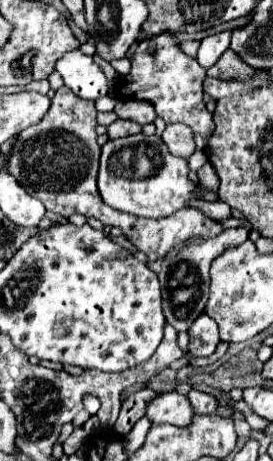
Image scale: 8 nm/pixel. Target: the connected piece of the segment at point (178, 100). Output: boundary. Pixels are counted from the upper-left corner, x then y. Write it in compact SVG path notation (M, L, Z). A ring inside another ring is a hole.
M161 33L159 37L141 41L131 57L131 71L127 73L127 83L119 83L117 79L117 95L123 99L141 99L149 101L157 117L161 117L165 123L185 123L193 129L193 137L197 143L197 149L203 151L209 137L215 131L215 123L211 119L211 113L205 107L203 101L203 79L205 71L199 67L199 63L191 57L187 57L173 35Z

